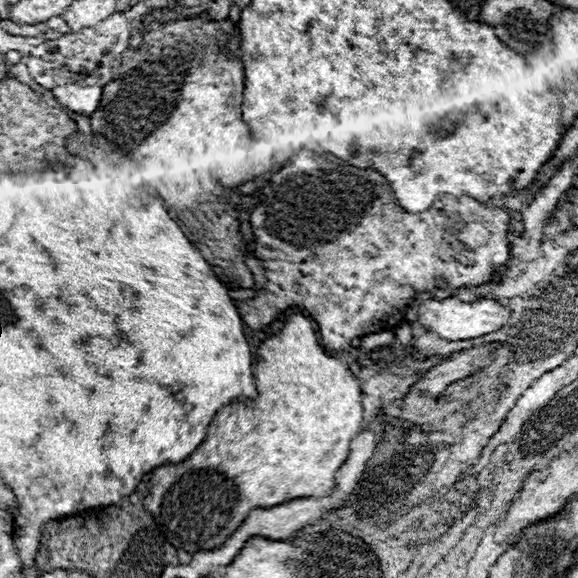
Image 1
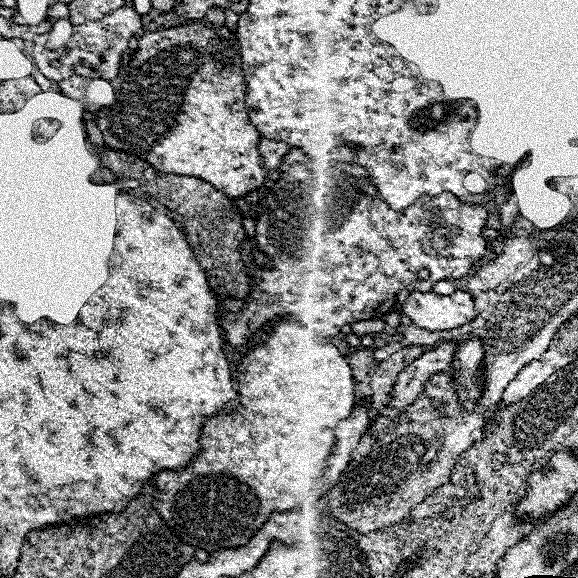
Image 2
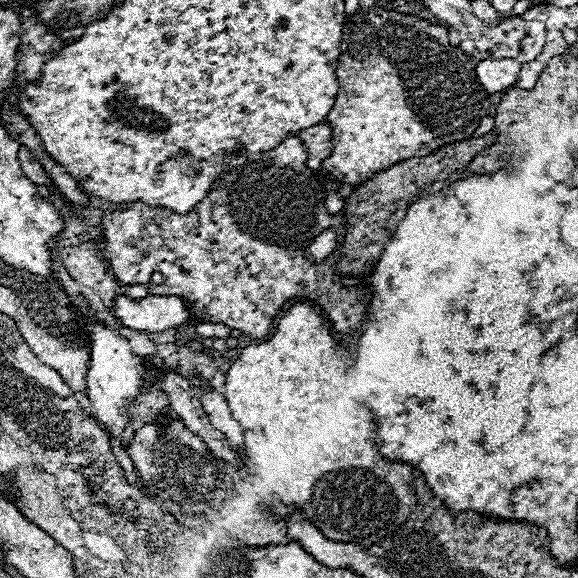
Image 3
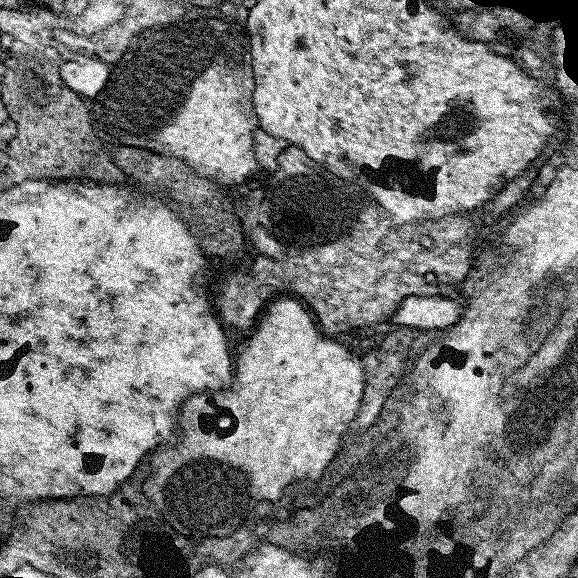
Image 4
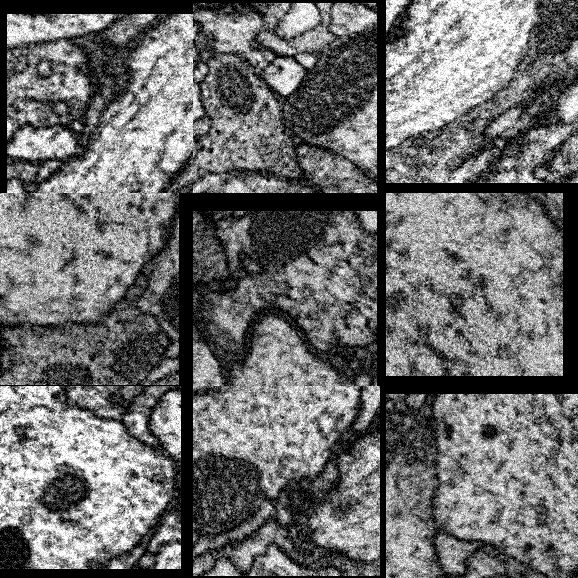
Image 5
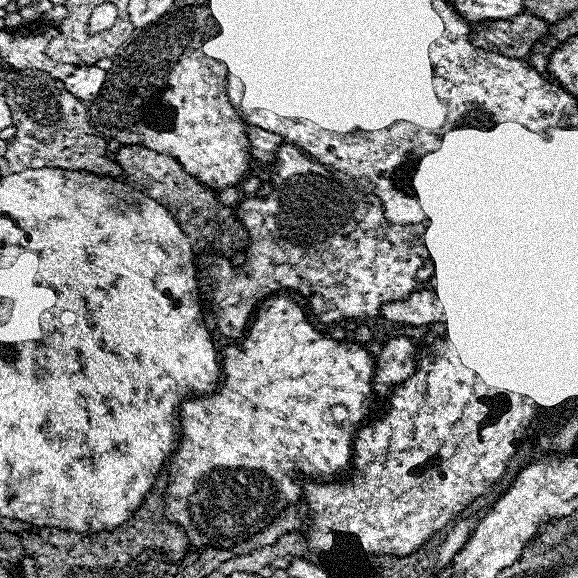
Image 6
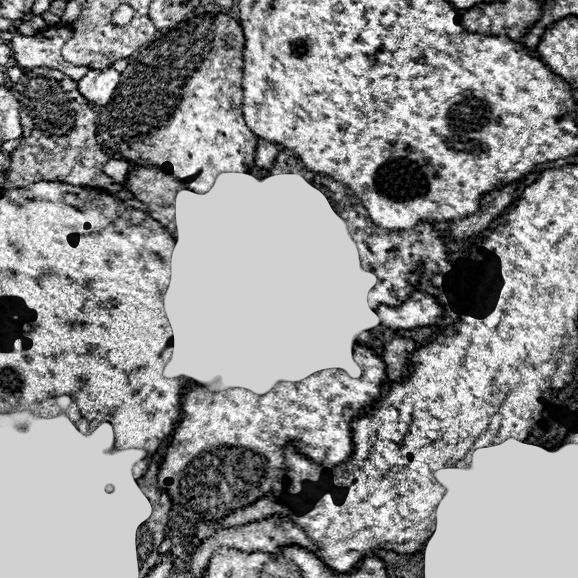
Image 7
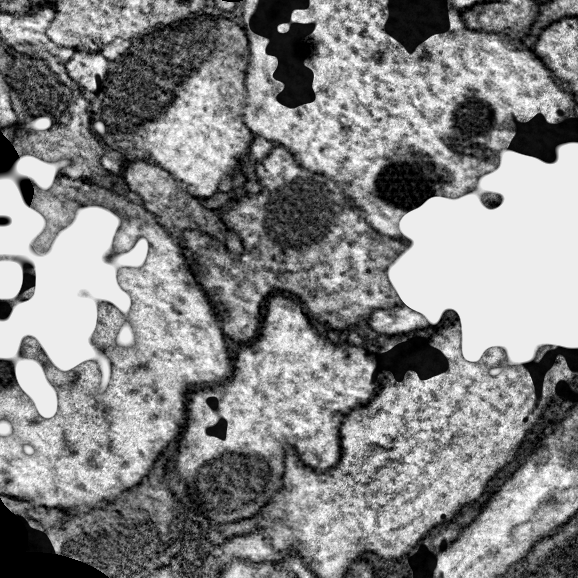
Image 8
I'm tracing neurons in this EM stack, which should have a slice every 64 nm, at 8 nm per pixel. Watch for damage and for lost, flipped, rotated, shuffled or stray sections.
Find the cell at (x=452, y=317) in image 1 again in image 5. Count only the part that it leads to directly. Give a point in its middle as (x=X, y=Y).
(x=29, y=144)

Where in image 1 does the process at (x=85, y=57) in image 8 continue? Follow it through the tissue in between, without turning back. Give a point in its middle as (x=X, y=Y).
(x=85, y=100)

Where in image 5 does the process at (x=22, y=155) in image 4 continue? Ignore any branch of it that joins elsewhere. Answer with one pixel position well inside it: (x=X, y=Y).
(x=246, y=133)

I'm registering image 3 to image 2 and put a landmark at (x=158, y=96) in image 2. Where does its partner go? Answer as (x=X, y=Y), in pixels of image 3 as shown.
(x=425, y=81)

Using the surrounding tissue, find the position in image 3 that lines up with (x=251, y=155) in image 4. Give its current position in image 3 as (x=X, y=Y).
(x=337, y=152)

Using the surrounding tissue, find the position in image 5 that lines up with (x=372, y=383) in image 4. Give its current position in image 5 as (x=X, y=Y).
(x=367, y=388)

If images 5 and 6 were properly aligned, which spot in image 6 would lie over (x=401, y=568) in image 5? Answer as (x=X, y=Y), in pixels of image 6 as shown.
(x=219, y=151)

